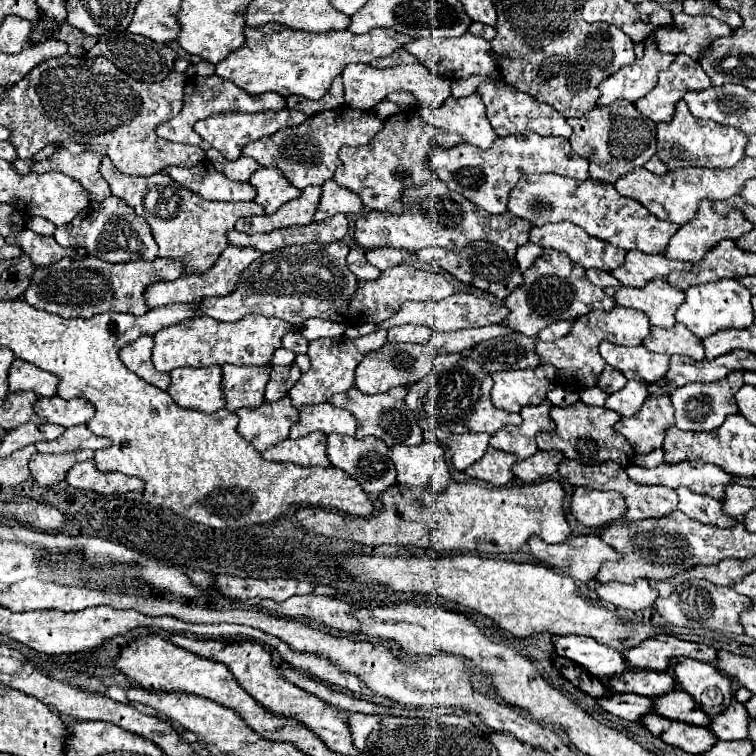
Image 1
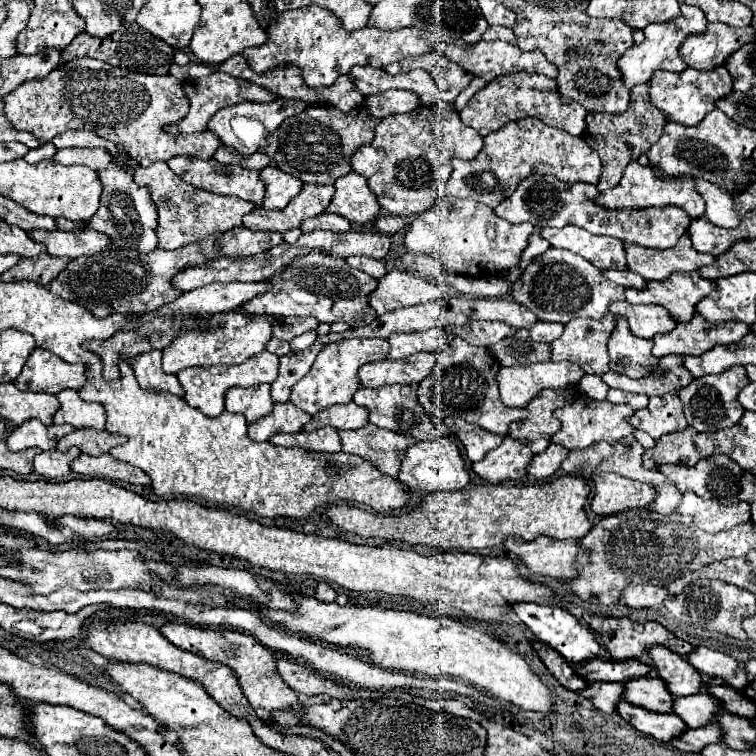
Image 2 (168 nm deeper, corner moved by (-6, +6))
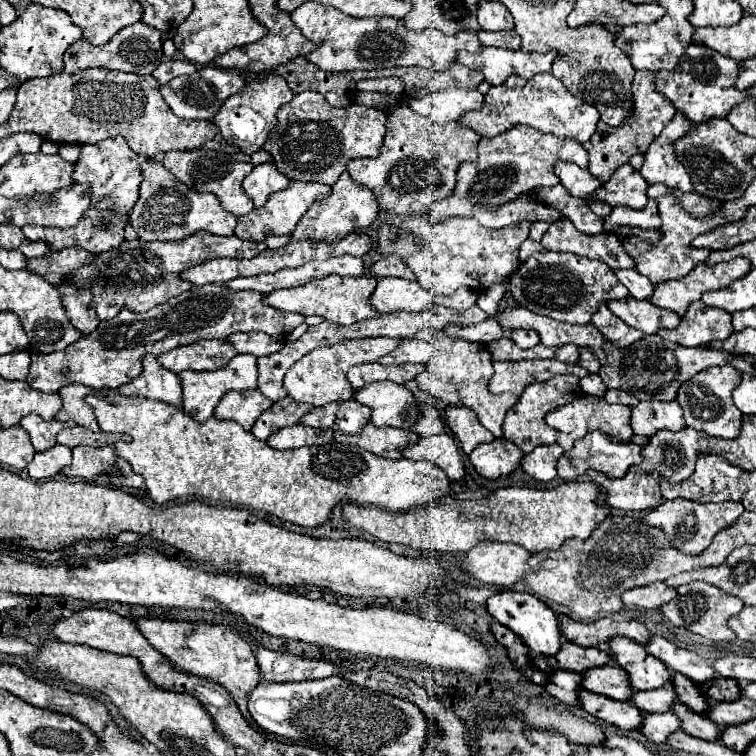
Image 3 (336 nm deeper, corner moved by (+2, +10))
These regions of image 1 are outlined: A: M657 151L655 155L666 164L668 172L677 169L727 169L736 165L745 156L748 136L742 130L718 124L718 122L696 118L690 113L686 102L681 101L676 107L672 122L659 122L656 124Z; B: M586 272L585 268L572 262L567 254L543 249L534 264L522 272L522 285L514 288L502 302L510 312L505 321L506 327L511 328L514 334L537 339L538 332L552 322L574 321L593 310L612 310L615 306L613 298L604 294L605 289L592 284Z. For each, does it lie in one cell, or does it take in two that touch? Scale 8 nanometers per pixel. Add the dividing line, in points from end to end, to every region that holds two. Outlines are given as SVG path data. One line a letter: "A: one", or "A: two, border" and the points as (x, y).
A: one
B: one

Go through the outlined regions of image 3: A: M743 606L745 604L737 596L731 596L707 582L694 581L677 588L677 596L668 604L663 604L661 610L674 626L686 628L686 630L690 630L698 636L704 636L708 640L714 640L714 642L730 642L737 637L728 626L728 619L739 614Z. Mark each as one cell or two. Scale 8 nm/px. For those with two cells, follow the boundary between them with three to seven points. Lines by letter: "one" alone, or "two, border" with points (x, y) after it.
A: one

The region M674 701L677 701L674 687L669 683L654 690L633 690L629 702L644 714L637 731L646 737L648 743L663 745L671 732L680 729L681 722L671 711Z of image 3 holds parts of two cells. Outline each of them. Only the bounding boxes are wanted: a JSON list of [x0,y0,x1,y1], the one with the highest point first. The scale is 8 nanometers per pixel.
[[629,683,677,713],[637,712,680,745]]

